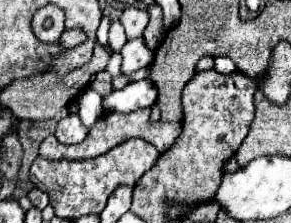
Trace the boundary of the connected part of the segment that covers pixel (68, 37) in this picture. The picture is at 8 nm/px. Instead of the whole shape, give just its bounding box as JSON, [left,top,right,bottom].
[59,29,87,49]

